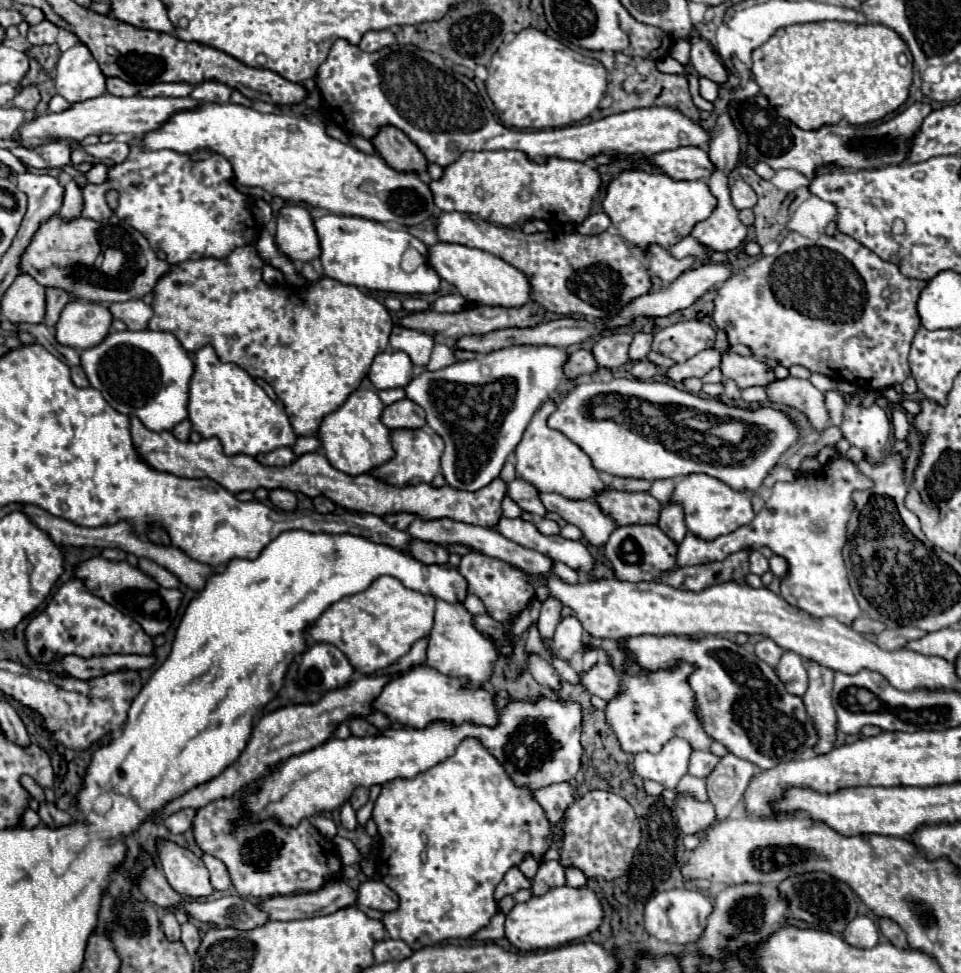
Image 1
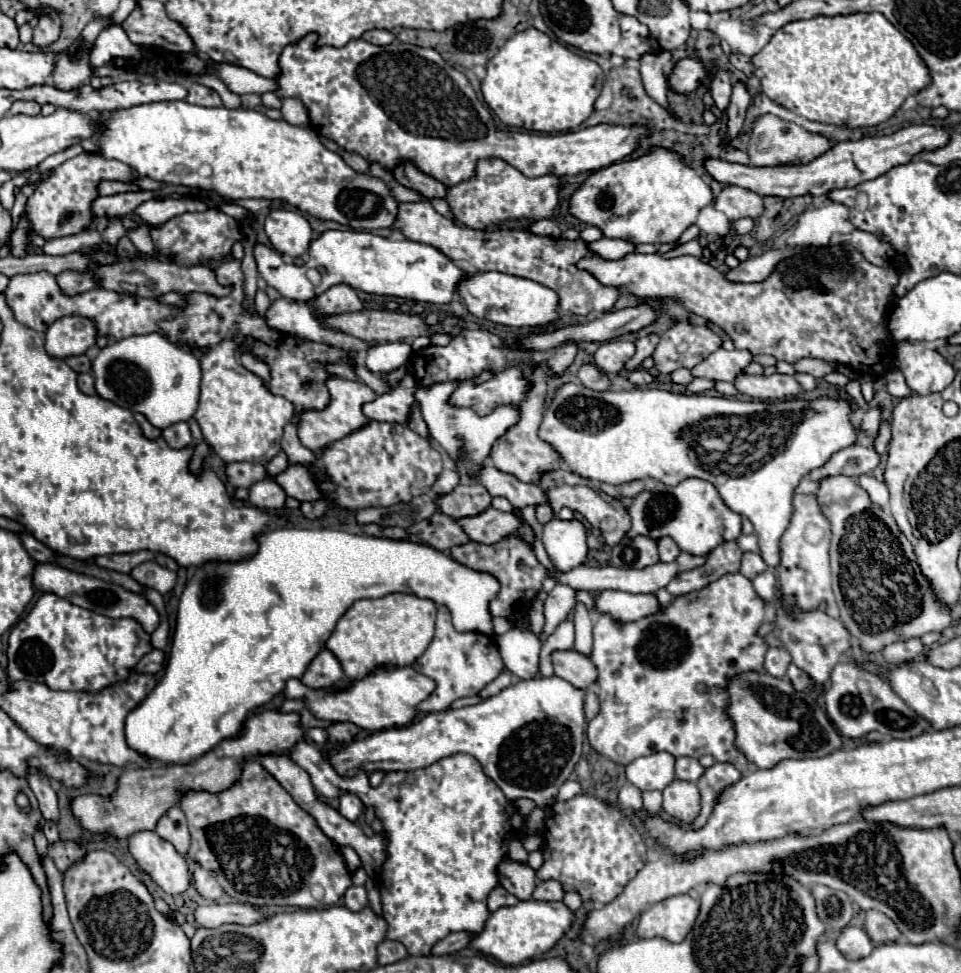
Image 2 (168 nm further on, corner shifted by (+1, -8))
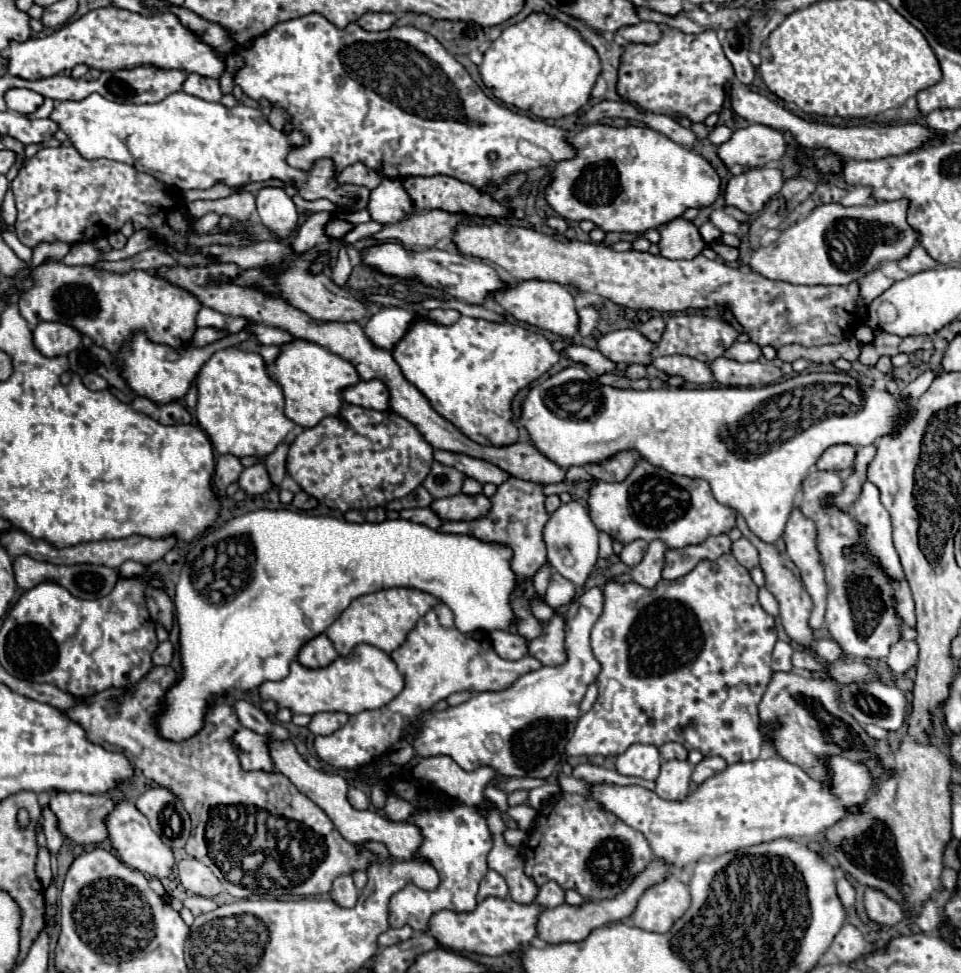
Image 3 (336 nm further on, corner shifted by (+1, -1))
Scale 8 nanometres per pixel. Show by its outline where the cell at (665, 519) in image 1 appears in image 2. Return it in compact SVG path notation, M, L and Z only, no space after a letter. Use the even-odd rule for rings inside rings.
M669 536L659 540L659 558L661 562L673 562L679 554L679 546L675 544L675 540L671 540Z

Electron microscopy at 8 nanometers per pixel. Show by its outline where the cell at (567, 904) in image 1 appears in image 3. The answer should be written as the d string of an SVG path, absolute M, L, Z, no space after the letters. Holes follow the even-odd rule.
M487 897L471 913L451 913L447 909L439 911L435 917L431 917L427 933L437 939L439 945L453 949L453 951L465 951L465 953L477 953L477 955L501 955L501 953L513 953L521 945L531 943L535 937L535 923L539 913L543 911L541 905L519 905L511 897L497 899Z

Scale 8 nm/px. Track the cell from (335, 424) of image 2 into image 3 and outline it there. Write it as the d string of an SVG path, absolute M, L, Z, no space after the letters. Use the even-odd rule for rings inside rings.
M301 339L279 345L279 355L265 367L269 371L269 377L283 389L285 415L301 427L315 427L323 417L339 415L343 405L341 391L359 383L359 375L349 361L341 359L321 345Z

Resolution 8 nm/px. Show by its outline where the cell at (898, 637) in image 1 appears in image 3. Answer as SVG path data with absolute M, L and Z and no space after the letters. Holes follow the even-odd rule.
M897 641L891 645L887 665L893 673L907 673L917 663L917 643L915 641Z

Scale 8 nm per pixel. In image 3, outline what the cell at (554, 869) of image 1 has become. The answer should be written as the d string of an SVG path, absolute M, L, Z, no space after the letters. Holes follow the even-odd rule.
M549 881L545 883L541 889L539 889L539 895L537 895L537 903L551 909L551 907L557 907L557 905L563 905L565 903L565 891L555 883L555 881Z

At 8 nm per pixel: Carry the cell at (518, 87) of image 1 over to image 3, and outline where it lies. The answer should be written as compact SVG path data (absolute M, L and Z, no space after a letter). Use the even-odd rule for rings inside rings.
M531 13L521 23L509 25L483 53L483 63L479 65L481 79L487 89L493 91L497 99L507 105L515 105L521 111L529 111L541 119L559 119L577 113L591 97L591 89L601 71L599 57L595 49L583 41L577 29L549 17L547 13Z

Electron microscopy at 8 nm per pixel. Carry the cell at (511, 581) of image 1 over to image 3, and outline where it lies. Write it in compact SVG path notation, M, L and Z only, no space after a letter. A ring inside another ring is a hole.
M509 477L503 485L497 487L495 495L489 497L491 509L487 515L475 521L443 521L439 527L443 533L457 533L457 535L473 535L483 541L497 541L511 545L513 549L513 571L517 579L523 581L525 577L533 577L539 567L545 563L545 545L543 545L543 527L549 521L549 513L545 509L545 495L541 483L523 481L517 477Z

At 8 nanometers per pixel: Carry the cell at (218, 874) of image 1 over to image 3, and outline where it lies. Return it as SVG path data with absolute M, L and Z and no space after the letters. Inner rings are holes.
M187 857L187 859L179 861L177 871L179 871L181 885L187 891L191 891L193 895L201 895L201 897L213 899L223 891L223 885L215 877L215 873L207 865L203 865L201 861L197 861L193 857Z

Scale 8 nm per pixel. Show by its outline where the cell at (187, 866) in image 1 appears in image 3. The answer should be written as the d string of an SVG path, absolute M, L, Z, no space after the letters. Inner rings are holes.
M117 801L115 809L107 815L105 825L107 825L107 835L109 835L107 839L111 841L111 847L117 851L117 857L125 865L129 865L145 875L159 877L159 879L163 879L171 873L171 867L173 867L171 849L161 841L161 837L147 823L147 817L143 817L143 813L139 813L139 809L135 809L135 805L131 801Z

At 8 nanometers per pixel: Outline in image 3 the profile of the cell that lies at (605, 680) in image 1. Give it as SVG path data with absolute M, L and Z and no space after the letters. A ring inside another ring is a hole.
M561 613L553 615L553 619L543 627L545 635L529 643L527 655L539 659L543 665L561 665L567 657L563 627L565 627L565 617Z

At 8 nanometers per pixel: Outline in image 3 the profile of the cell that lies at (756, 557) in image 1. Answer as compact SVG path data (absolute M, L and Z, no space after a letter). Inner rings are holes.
M745 537L733 541L731 545L731 555L745 567L745 569L753 569L759 565L759 553L757 549L751 545L751 541L747 541Z

